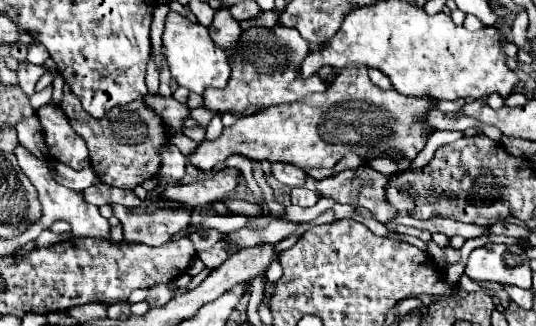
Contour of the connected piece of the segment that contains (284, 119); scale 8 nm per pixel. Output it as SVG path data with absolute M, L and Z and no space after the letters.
M346 66L326 92L242 116L236 124L224 128L218 140L200 142L186 160L200 172L216 170L216 164L226 162L234 154L252 162L284 162L302 170L334 168L346 152L356 152L364 158L368 152L378 154L388 148L404 150L404 156L412 160L426 144L422 132L430 126L418 120L428 112L428 104L430 100L426 98L402 96L396 90L382 92L370 82L366 66Z

